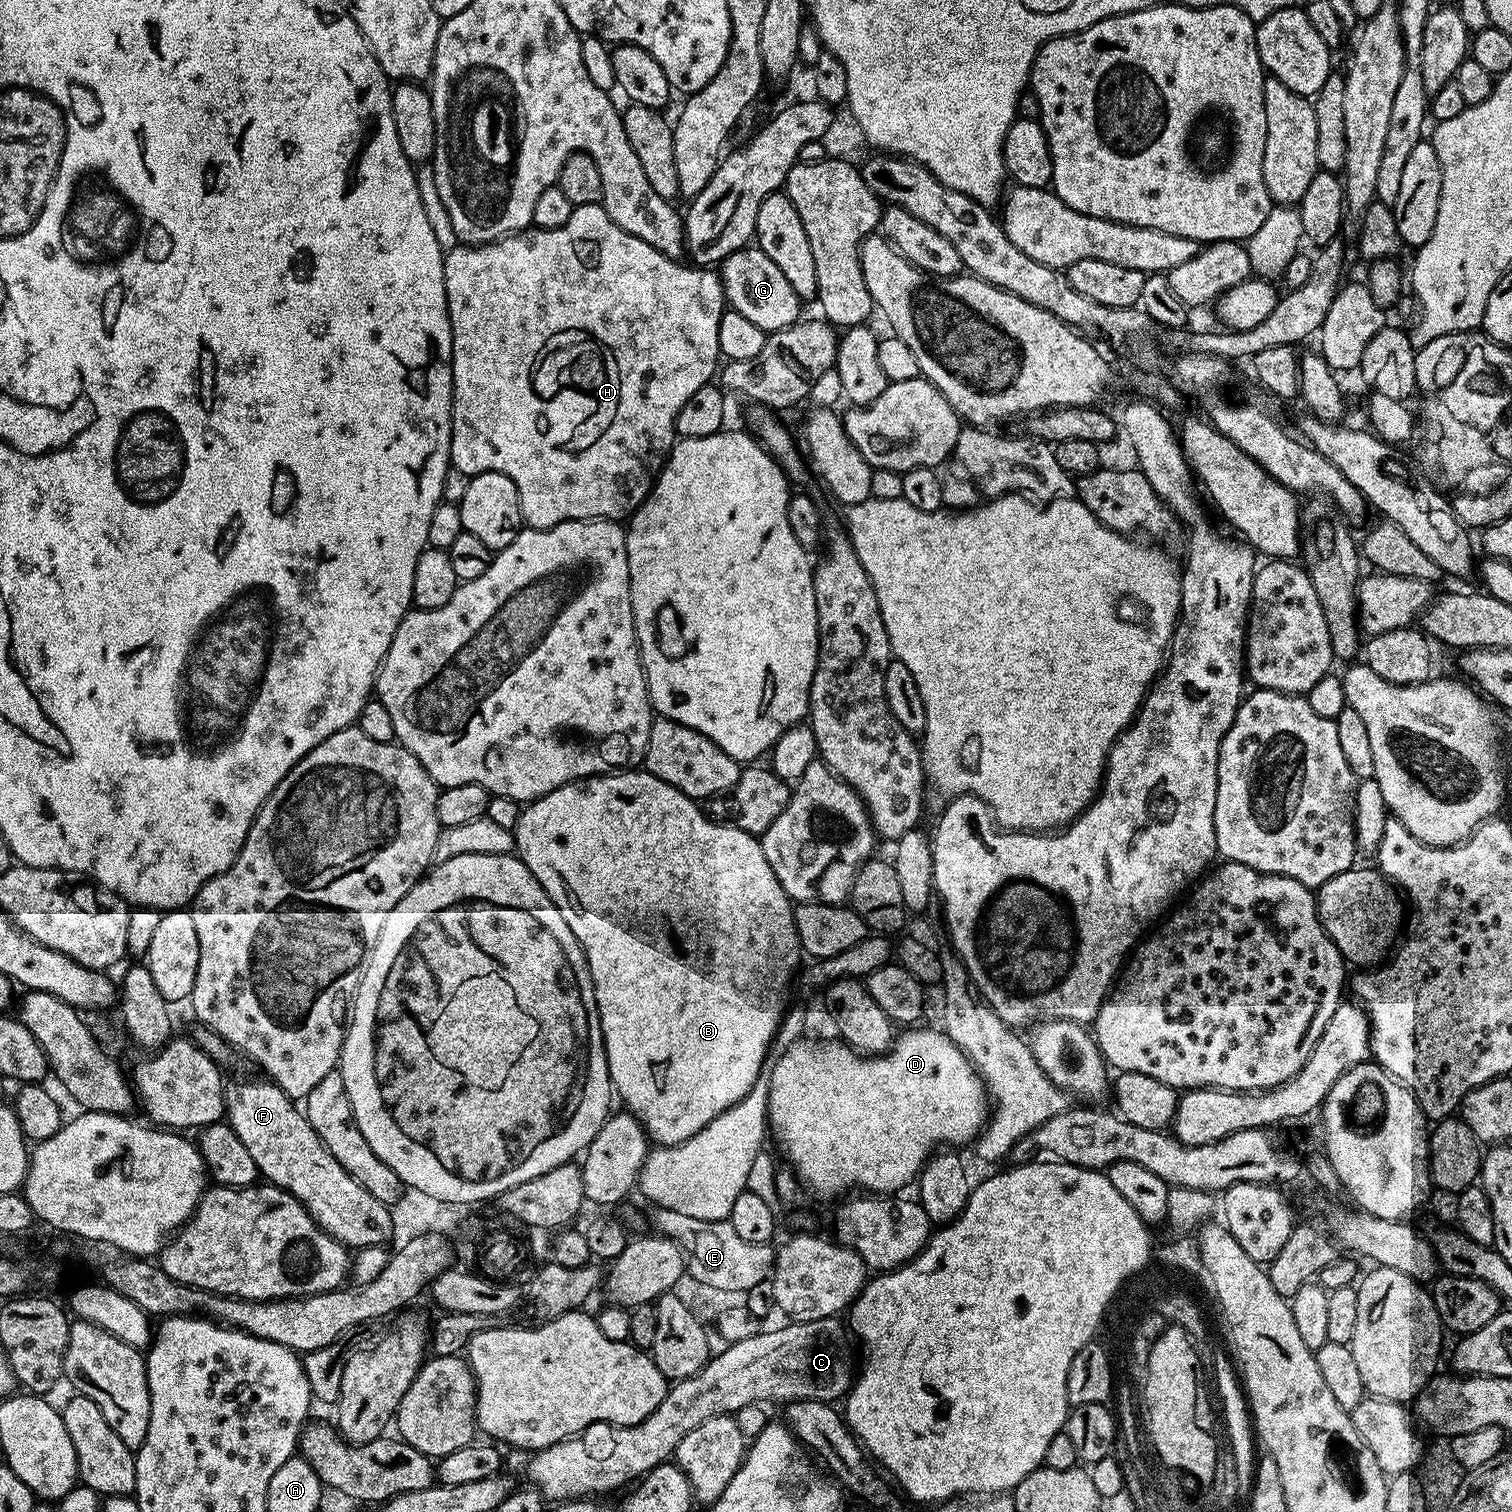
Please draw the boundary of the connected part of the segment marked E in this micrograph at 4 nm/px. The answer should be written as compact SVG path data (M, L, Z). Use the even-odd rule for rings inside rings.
M653 1207L650 1212L650 1224L657 1233L680 1247L684 1252L686 1272L700 1284L713 1288L716 1292L737 1292L743 1294L750 1286L758 1286L758 1282L769 1279L776 1262L776 1252L772 1244L755 1244L746 1242L730 1226L726 1220L703 1220L689 1218L686 1214L678 1214L678 1210Z

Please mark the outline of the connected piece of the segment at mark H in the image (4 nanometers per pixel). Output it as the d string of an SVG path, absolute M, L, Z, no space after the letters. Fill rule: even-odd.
M603 203L575 205L568 221L557 228L537 228L533 226L524 229L522 232L514 232L510 236L503 236L500 240L495 240L493 244L453 247L444 257L444 289L446 290L446 298L448 299L448 317L450 318L450 326L452 327L452 384L458 384L458 408L452 408L451 467L455 471L457 468L458 471L465 472L465 477L468 478L477 476L483 472L506 474L506 478L510 478L510 482L514 482L514 486L518 490L520 513L524 515L524 524L530 528L552 528L555 524L561 524L567 520L627 521L632 513L639 508L640 503L648 497L649 492L652 490L652 485L656 483L656 478L660 475L660 469L664 467L668 453L671 452L673 444L678 439L676 434L678 410L682 410L682 406L686 406L686 401L690 399L690 394L694 394L694 390L702 390L702 386L710 383L713 377L717 375L718 365L722 360L720 347L718 346L718 326L720 325L722 314L726 311L726 301L719 271L713 270L708 266L689 266L687 263L685 263L686 265L680 263L684 262L662 254L658 250L654 250L652 244L642 242L642 238L634 238L634 234L622 230L622 226L618 226L610 218L610 214L604 209ZM486 326L496 326L496 402L492 402L494 406L490 406L490 402L486 402L486 400L476 400L478 398L476 396L476 366L474 366L476 364L476 360L474 360L476 358L476 352L474 352L476 348L474 346L466 348L464 354L468 354L468 356L464 356L464 360L462 360L462 328L486 328Z

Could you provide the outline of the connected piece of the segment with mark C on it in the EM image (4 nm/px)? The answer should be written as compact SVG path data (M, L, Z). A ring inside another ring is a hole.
M836 1316L824 1320L802 1323L785 1323L785 1328L761 1330L754 1338L734 1342L721 1347L721 1352L711 1357L704 1368L694 1376L675 1381L662 1398L658 1410L650 1414L640 1424L591 1424L582 1429L577 1436L568 1440L554 1442L554 1446L533 1451L528 1464L527 1483L544 1495L545 1501L578 1500L599 1497L599 1492L612 1492L623 1484L631 1485L648 1475L658 1465L665 1463L675 1453L680 1439L694 1426L706 1422L711 1416L727 1416L739 1413L739 1408L748 1408L759 1400L822 1400L836 1402L847 1397L854 1383L854 1368L848 1361L848 1340L846 1328Z

